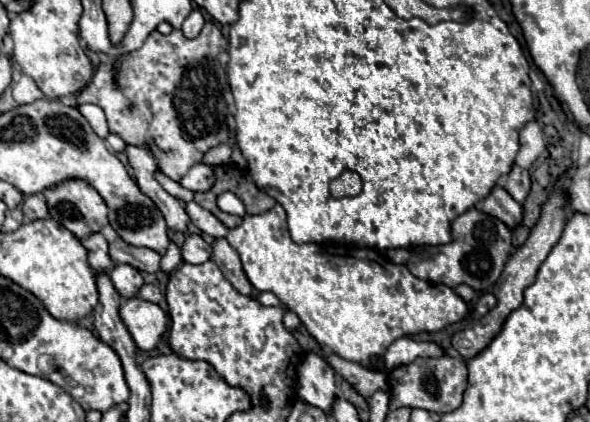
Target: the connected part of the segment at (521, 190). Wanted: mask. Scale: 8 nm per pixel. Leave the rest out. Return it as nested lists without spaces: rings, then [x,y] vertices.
[[[513,167],[511,173],[507,175],[507,181],[505,181],[505,191],[519,203],[525,201],[527,193],[529,193],[529,187],[531,187],[531,181],[529,181],[529,173],[527,169],[521,169],[521,167]]]

